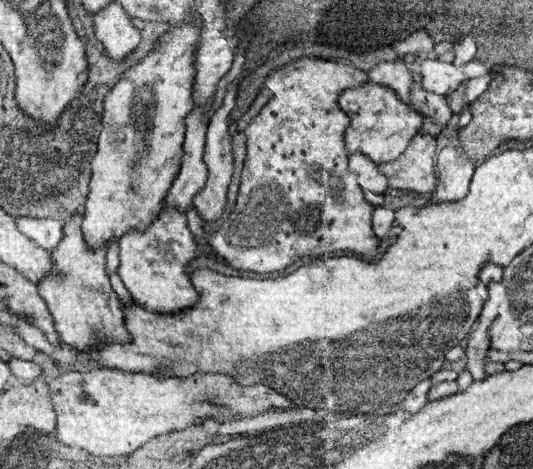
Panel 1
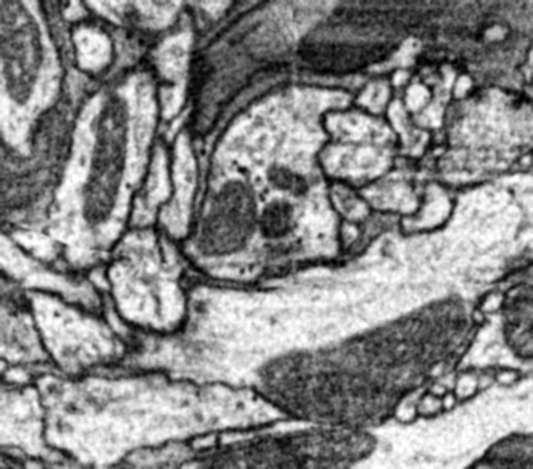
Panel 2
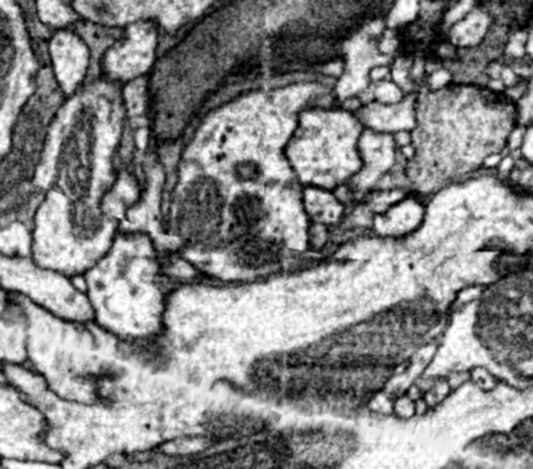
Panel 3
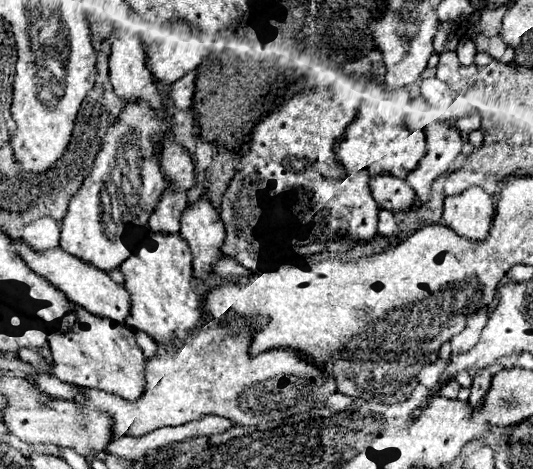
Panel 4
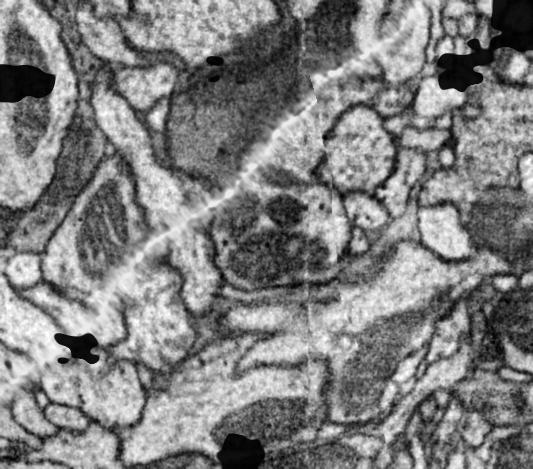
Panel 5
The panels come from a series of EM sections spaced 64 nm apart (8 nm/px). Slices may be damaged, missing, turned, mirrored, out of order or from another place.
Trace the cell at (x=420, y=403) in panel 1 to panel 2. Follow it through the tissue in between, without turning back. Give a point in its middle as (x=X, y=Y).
(x=406, y=411)

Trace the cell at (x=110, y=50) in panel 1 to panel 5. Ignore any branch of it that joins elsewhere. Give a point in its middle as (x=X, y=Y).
(x=160, y=193)

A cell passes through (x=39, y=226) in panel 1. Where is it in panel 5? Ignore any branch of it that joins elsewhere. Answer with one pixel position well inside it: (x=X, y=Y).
(x=24, y=270)

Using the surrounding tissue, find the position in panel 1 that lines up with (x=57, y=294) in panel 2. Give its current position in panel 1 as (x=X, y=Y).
(x=70, y=287)

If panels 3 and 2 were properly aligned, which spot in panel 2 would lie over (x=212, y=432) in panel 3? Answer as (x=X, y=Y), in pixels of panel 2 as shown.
(x=231, y=434)

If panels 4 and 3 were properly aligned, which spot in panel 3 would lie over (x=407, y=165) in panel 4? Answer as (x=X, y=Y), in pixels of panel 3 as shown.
(x=337, y=183)

